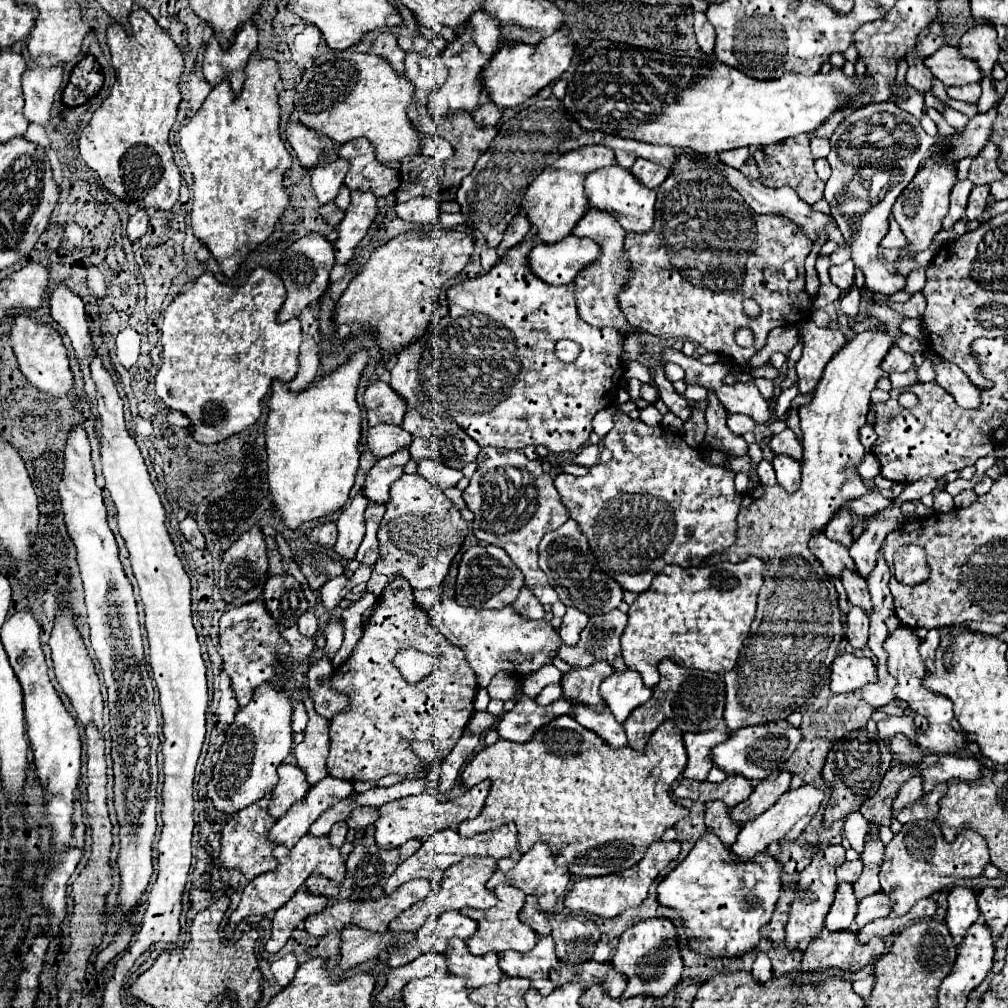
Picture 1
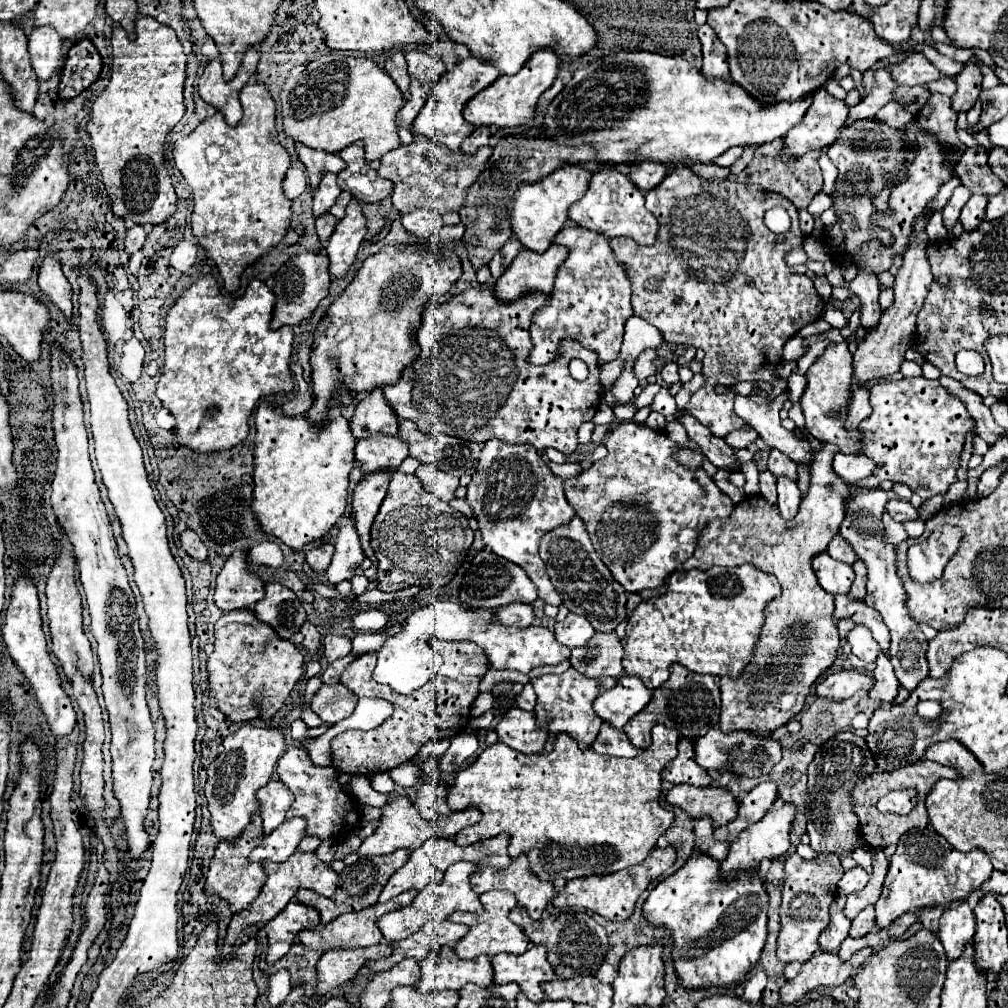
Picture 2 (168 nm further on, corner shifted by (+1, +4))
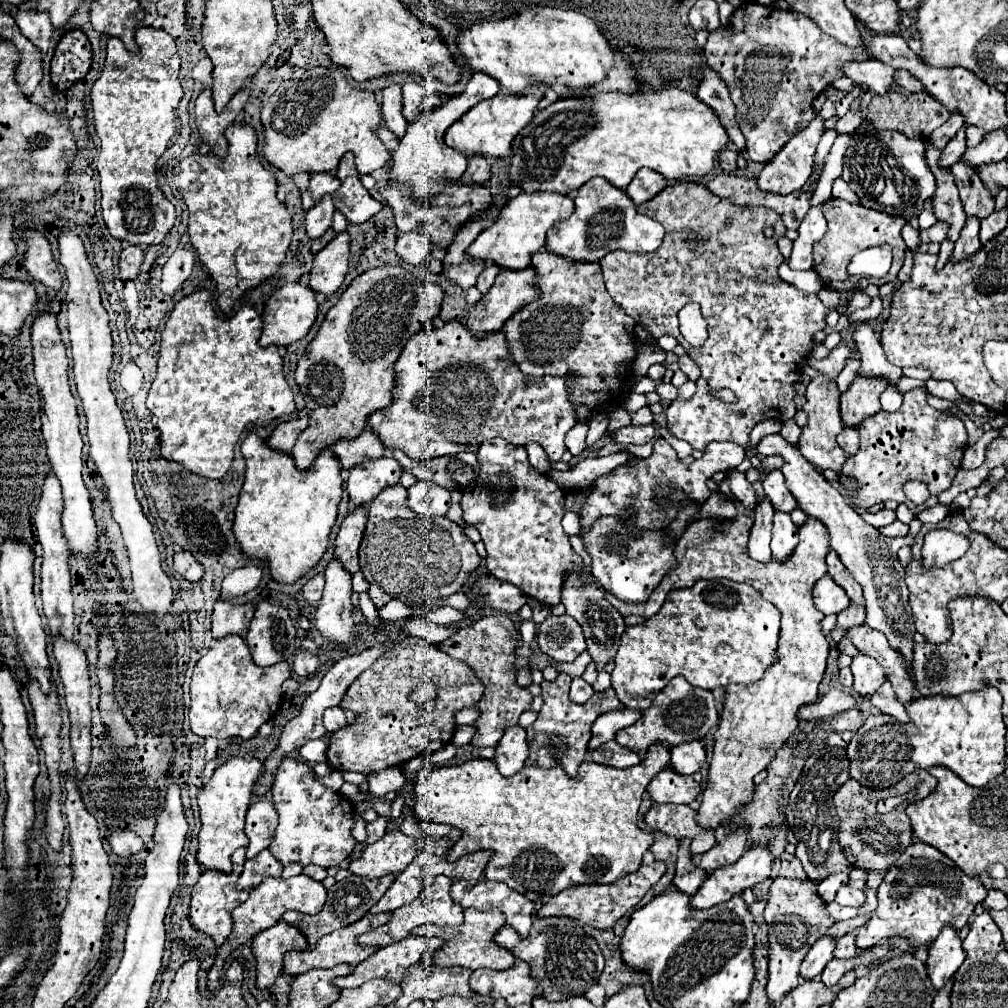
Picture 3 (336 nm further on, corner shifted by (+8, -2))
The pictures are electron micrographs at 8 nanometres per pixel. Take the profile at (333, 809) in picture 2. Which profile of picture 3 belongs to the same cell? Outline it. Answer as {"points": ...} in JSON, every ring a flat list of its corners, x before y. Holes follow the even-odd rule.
{"points":[[292,756,282,760,274,774,272,800,280,814,280,822,268,850,282,864,298,862,302,866,318,864,322,868,330,868,338,866,352,854,356,846,356,840,350,834,354,824,354,808,342,794,338,796,332,788,322,784,308,762]]}

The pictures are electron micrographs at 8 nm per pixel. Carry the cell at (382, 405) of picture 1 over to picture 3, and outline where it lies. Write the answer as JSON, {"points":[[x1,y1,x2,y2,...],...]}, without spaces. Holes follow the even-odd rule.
{"points":[[364,428,360,436,352,440,338,440,332,444,332,452,340,458,342,468,350,468,362,464,370,458,380,458,386,454,386,446,382,444,380,436,376,436,370,428]]}

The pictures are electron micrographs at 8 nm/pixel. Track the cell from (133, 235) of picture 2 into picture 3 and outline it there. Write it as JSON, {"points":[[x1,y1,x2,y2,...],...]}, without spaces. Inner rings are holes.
{"points":[[126,246,120,254,120,278,126,282,130,278,136,278,138,274,138,268,142,264,142,256,144,256,144,250,140,246]]}

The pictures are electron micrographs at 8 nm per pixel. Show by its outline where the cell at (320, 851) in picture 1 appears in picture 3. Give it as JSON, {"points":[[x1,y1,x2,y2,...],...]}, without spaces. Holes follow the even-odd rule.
{"points":[[298,874,298,876,292,876,288,880,284,878,264,878,256,888,250,890,250,896,246,902,242,902,240,906,234,908,232,912,232,920,234,920,234,928,232,928,232,934,228,936,228,940,218,948,216,952,216,960,214,960,214,966,210,968,208,972,208,988,210,990,216,990,216,986,220,984,220,976,222,976,222,968,224,968,224,960,232,954,234,948,238,948,240,944,248,944,258,932,274,926,282,914,286,910,298,910,302,914,318,914,326,902,328,894,326,894,326,888,322,882,318,880,312,880,310,876,306,874]]}

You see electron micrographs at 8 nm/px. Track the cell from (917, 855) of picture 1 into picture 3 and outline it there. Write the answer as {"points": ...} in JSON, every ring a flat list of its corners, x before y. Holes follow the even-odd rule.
{"points":[[912,842,878,886,878,908,874,916,856,930,856,946,872,948,882,944,880,940,894,936,906,936,914,946,930,944,944,924,962,930,962,926,968,924,974,906,984,900,986,892,984,884,980,884,980,876,966,876,948,856,930,844]]}

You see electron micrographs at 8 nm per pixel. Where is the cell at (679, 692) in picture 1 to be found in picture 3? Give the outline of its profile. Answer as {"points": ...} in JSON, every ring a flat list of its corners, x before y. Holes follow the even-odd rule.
{"points":[[676,676,654,698,652,706,642,712,642,718,636,724,632,724,616,734,616,742,620,746,630,748,640,758,644,758,648,746,654,742,664,742,668,746,676,746,676,744,684,744,690,740,700,740,714,726,718,726,718,708,716,708,712,692,704,690,704,688,696,688,696,686,688,684,688,680,684,680,682,676]]}

